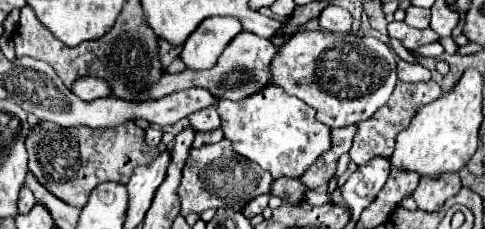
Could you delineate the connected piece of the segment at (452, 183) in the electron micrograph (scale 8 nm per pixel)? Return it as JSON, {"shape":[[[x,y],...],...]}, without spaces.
{"shape":[[[442,174],[442,178],[422,178],[418,188],[414,190],[414,200],[420,210],[436,212],[442,208],[442,204],[458,194],[462,188],[458,174]]]}

